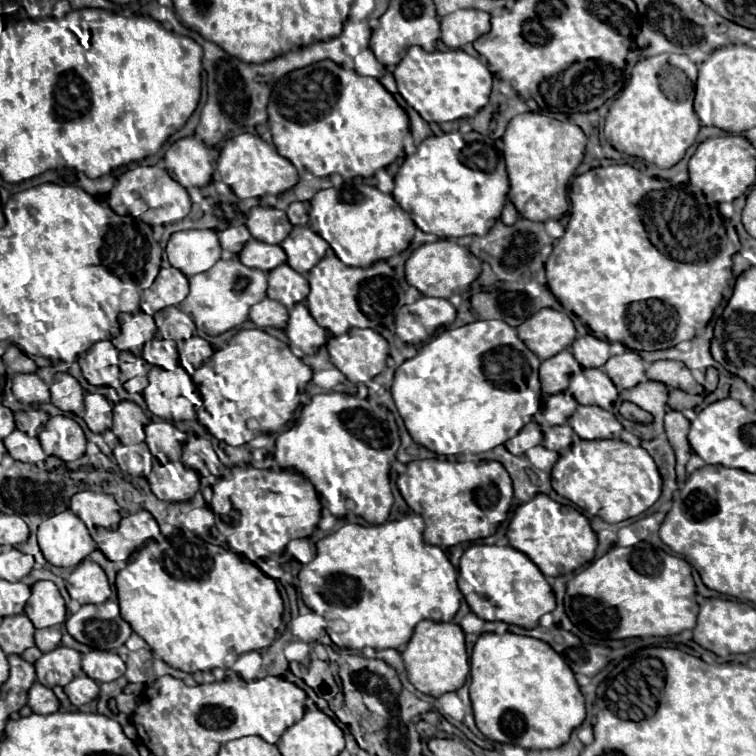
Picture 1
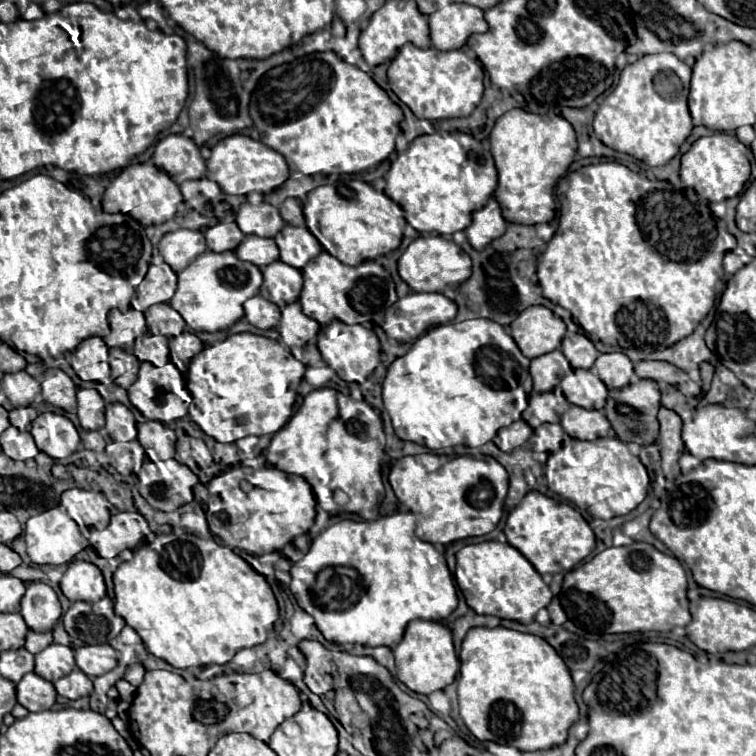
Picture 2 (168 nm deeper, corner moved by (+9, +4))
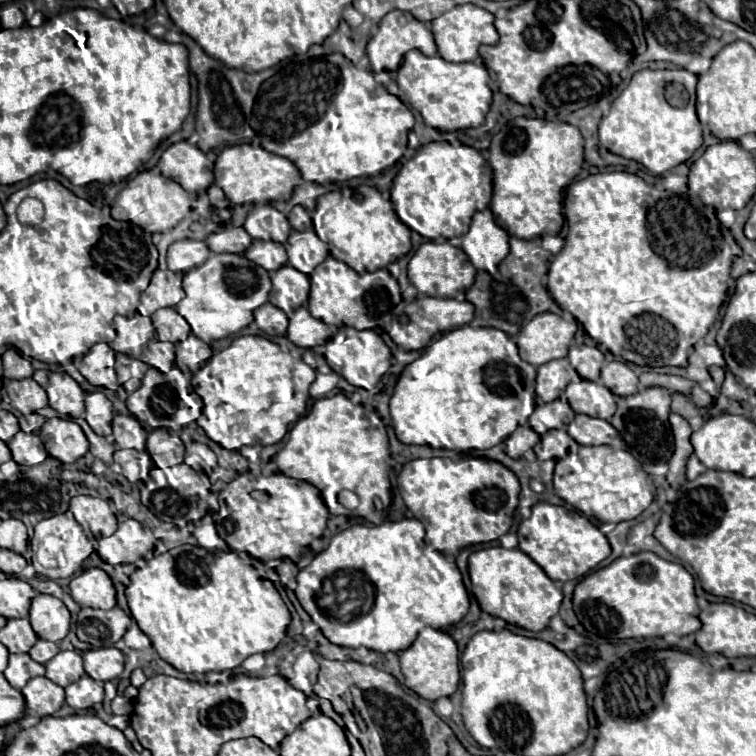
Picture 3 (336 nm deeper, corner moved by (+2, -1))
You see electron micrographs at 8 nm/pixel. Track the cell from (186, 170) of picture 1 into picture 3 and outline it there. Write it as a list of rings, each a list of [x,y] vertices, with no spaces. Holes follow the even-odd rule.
[[[186,140],[168,146],[160,156],[158,166],[166,178],[178,182],[186,192],[206,190],[214,182],[214,164],[198,146],[192,146]]]

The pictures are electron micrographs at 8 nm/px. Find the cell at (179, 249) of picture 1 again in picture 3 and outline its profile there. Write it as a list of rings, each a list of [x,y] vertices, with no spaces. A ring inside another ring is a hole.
[[[178,240],[168,248],[168,268],[176,274],[184,274],[210,256],[206,242],[200,240]]]

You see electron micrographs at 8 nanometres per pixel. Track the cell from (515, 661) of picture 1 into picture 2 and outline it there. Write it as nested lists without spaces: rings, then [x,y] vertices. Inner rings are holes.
[[[473,627],[463,639],[459,661],[459,713],[467,729],[479,741],[495,741],[517,747],[519,751],[543,751],[565,743],[569,727],[579,719],[579,707],[573,697],[573,679],[569,669],[545,639],[505,627]]]

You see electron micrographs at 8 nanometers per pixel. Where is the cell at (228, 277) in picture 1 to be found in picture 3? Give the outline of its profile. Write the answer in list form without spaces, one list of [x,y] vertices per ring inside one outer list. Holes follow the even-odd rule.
[[[212,254],[202,266],[184,274],[182,286],[186,298],[176,304],[176,312],[186,318],[192,334],[208,344],[246,328],[254,320],[252,312],[268,302],[272,288],[268,272],[254,266],[244,254]]]

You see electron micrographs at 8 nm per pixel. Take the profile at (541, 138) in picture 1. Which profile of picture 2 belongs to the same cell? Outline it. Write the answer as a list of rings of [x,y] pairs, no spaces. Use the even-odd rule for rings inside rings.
[[[511,109],[505,115],[501,115],[495,123],[495,127],[489,133],[489,145],[491,155],[495,159],[495,167],[499,173],[499,185],[493,193],[493,197],[499,201],[501,213],[505,221],[517,223],[517,225],[537,225],[537,223],[549,223],[555,217],[555,185],[559,177],[569,169],[569,165],[575,159],[577,151],[577,139],[573,125],[563,119],[561,115],[535,115],[527,113],[523,109]]]

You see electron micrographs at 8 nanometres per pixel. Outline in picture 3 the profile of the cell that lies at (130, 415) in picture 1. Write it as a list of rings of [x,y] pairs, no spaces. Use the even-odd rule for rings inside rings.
[[[116,414],[112,420],[112,428],[114,428],[114,438],[118,448],[134,448],[134,450],[146,448],[148,434],[134,416]]]

